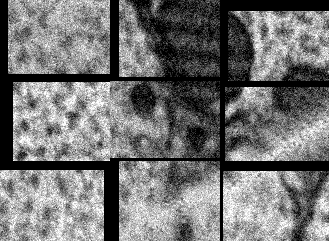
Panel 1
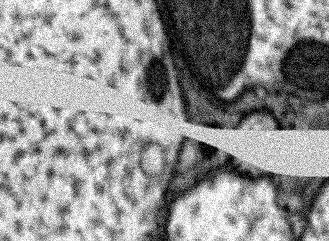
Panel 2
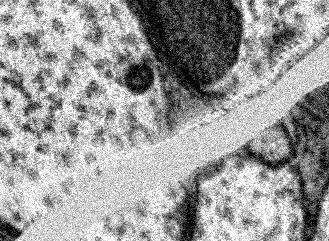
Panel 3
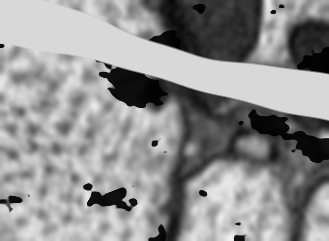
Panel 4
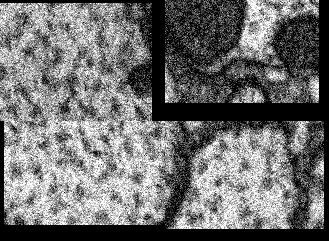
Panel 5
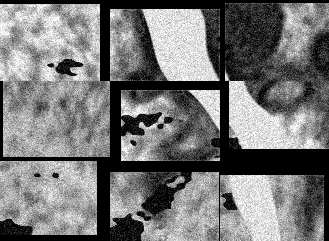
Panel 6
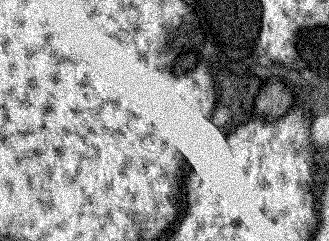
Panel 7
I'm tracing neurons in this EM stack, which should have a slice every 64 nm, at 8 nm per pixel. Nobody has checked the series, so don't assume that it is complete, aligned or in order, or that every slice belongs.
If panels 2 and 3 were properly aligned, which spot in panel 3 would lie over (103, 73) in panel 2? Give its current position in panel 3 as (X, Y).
(80, 78)

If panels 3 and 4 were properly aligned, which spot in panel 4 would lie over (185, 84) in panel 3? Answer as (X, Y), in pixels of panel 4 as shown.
(195, 108)

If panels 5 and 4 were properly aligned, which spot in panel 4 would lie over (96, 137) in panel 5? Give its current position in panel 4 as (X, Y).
(87, 171)

